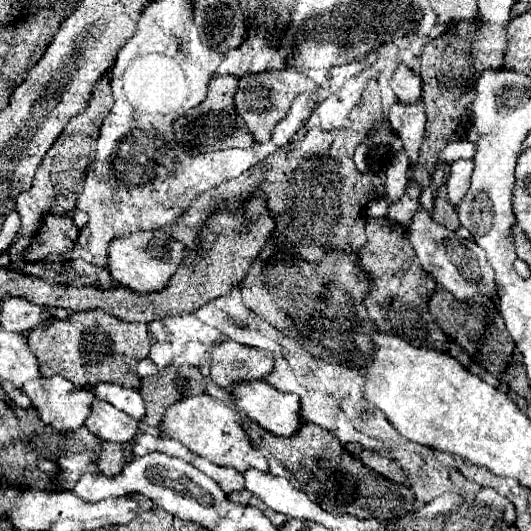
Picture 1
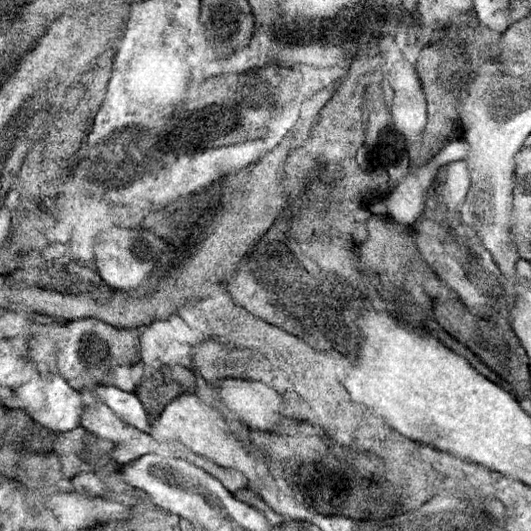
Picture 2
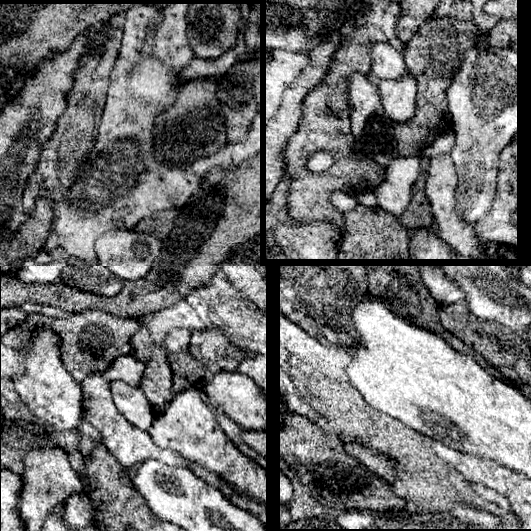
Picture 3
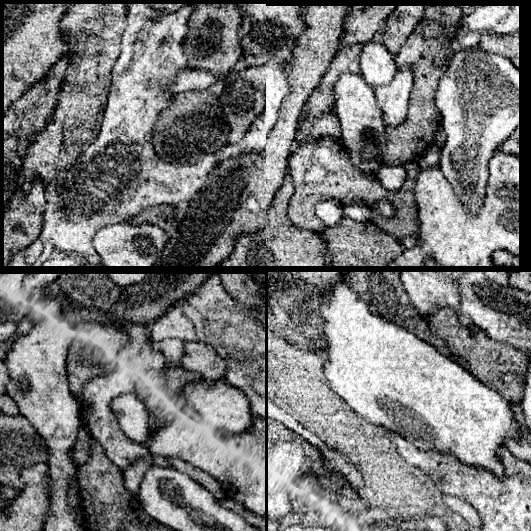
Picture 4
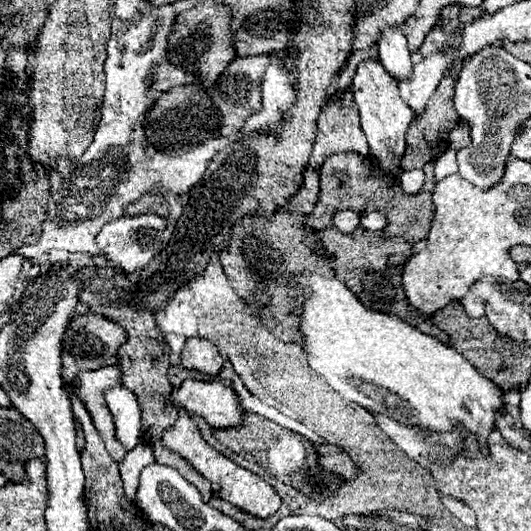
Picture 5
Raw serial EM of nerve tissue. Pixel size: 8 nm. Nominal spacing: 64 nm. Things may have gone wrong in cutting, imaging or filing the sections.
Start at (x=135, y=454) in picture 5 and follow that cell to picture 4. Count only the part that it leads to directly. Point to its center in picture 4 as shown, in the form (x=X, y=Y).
(x=133, y=476)

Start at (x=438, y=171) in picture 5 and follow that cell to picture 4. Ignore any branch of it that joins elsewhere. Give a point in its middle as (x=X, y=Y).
(x=430, y=159)

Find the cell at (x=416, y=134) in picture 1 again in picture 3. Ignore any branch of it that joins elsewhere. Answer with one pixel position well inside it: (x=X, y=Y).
(x=398, y=96)

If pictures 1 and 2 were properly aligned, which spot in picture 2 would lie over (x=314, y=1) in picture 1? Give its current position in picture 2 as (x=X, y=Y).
(x=319, y=2)

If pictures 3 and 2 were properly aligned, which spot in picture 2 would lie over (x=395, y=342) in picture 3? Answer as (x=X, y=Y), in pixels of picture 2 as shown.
(x=387, y=339)

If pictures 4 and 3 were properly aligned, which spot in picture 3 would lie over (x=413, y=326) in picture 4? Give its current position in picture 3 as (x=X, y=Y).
(x=426, y=321)

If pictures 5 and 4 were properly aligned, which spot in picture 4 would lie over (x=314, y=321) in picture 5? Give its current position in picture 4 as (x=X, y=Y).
(x=322, y=321)

